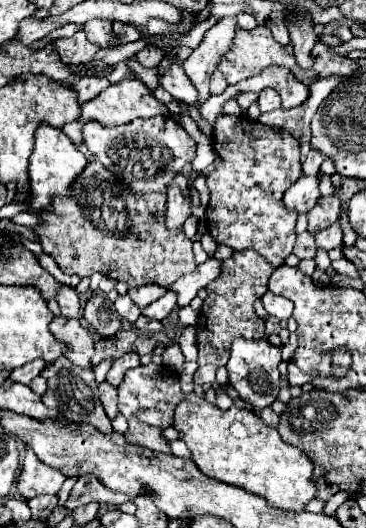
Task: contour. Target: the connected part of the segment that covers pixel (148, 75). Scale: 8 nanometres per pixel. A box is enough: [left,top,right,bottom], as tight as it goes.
[127,59,159,91]

